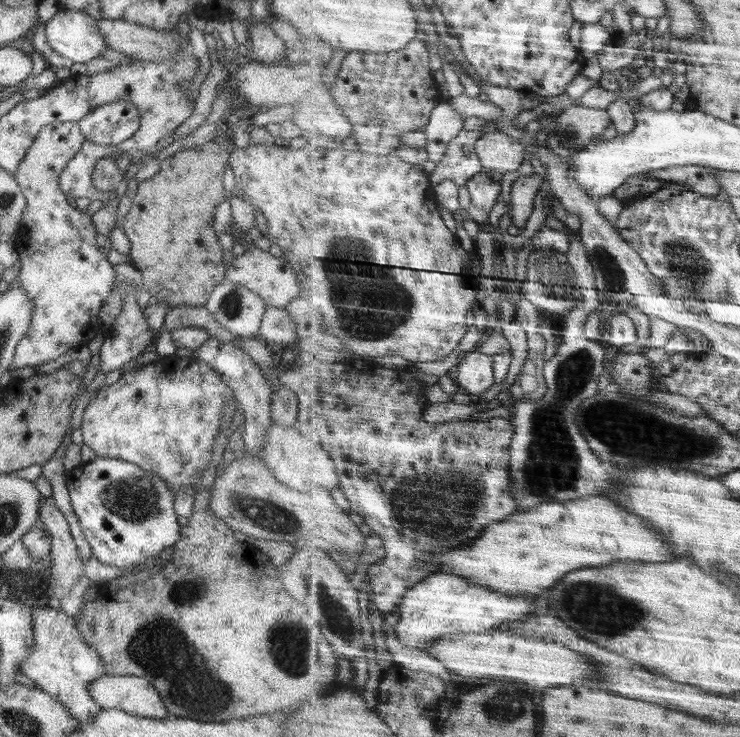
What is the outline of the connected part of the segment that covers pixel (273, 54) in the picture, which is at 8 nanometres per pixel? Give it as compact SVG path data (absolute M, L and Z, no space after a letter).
M251 21L249 23L251 40L250 55L262 64L275 64L285 60L287 46L285 42L270 28L268 22Z

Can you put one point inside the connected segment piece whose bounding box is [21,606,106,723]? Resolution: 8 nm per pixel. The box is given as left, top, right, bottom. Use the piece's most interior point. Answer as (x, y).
(61, 664)

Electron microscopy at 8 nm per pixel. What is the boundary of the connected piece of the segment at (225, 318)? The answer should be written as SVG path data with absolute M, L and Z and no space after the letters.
M224 280L212 290L204 306L218 324L244 338L256 337L267 305L246 287Z

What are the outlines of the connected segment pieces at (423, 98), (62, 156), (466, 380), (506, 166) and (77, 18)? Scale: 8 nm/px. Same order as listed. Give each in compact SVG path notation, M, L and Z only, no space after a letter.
M420 39L414 40L404 50L386 52L383 54L356 50L349 54L344 54L340 56L336 69L329 78L329 86L331 88L331 91L333 92L333 95L336 97L338 104L343 108L345 115L348 116L348 118L350 118L350 120L353 122L354 132L352 145L359 147L362 151L368 153L369 155L386 156L390 153L393 153L396 148L400 148L400 146L402 146L403 136L405 136L405 134L409 134L409 132L424 131L425 128L429 126L436 107L440 103L447 102L444 100L444 96L442 96L442 90L438 88L436 80L432 78L432 68L430 68L430 84L428 84L428 48L426 48L426 41L422 41Z
M58 121L47 124L35 136L31 147L13 174L26 199L26 206L21 214L21 230L16 234L15 244L20 260L20 274L17 281L28 302L32 302L32 321L26 335L15 348L15 355L9 371L16 368L34 368L44 362L50 362L68 350L75 350L88 345L100 329L104 328L98 316L104 301L109 298L118 274L114 265L108 261L108 254L101 252L96 245L96 228L92 215L83 214L65 196L59 187L59 176L67 162L80 150L84 140L79 124L70 121Z
M477 348L463 354L456 367L459 370L457 382L469 395L480 395L497 384L494 358Z
M498 130L485 134L477 144L485 172L516 172L522 166L522 162L526 161L525 150L526 144L521 139Z
M66 9L57 11L45 23L47 44L64 59L69 59L77 69L83 69L109 46L99 31L98 20L85 12Z

